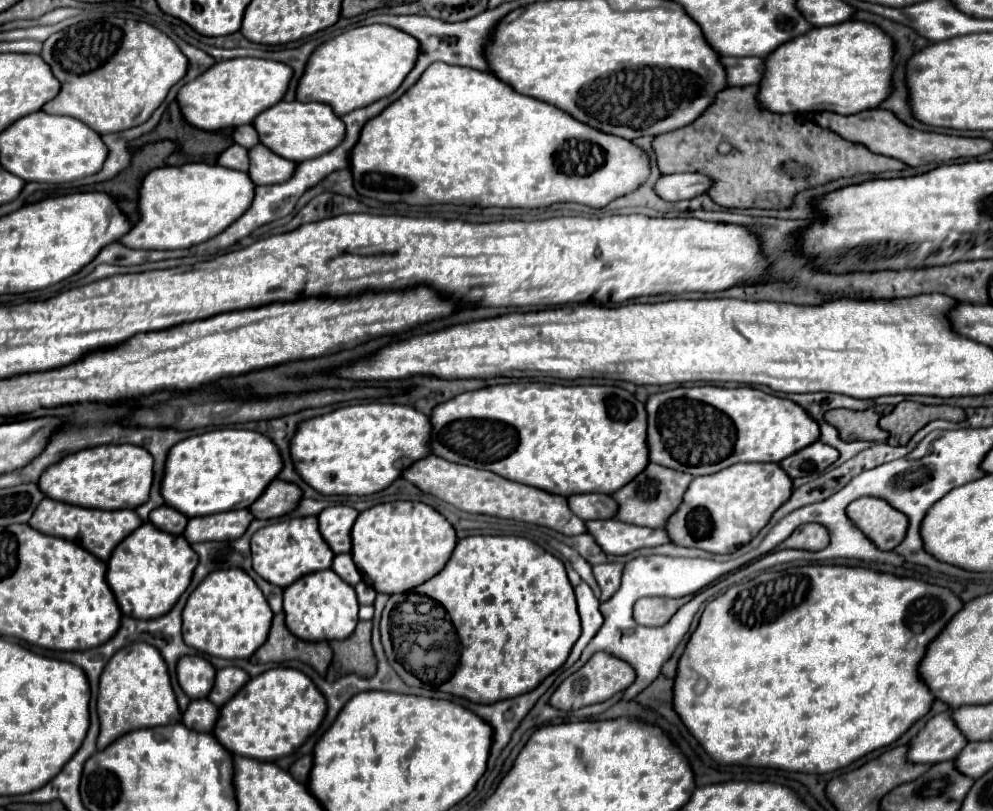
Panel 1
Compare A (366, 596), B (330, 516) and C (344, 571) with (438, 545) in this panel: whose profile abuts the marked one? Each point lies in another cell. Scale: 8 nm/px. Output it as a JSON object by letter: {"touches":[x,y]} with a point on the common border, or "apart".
{"A":{"touches":[370,585]},"B":{"touches":[351,531]},"C":{"touches":[356,566]}}

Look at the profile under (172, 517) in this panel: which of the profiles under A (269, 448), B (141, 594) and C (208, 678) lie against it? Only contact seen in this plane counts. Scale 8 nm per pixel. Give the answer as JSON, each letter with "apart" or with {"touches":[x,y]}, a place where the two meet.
{"A":{"touches":[178,510]},"B":{"touches":[162,529]},"C":"apart"}

